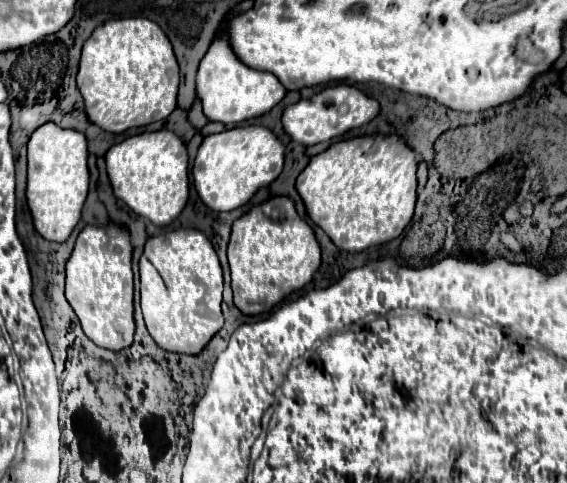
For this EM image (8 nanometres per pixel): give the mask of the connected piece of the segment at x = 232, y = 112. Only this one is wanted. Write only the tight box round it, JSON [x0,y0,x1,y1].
[196,31,286,123]

